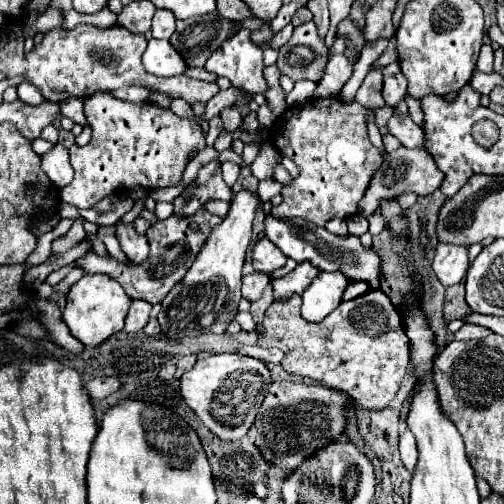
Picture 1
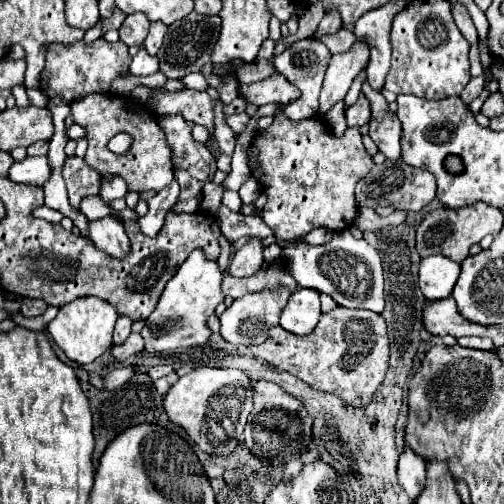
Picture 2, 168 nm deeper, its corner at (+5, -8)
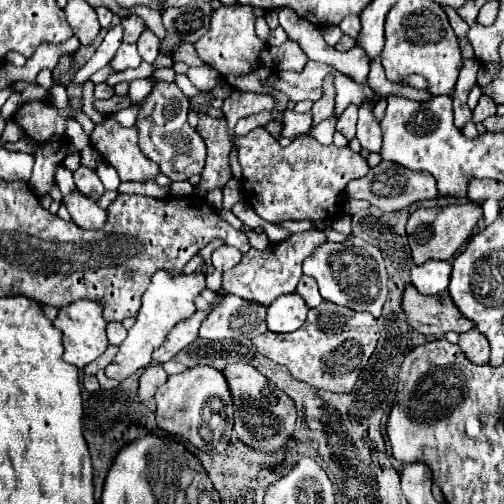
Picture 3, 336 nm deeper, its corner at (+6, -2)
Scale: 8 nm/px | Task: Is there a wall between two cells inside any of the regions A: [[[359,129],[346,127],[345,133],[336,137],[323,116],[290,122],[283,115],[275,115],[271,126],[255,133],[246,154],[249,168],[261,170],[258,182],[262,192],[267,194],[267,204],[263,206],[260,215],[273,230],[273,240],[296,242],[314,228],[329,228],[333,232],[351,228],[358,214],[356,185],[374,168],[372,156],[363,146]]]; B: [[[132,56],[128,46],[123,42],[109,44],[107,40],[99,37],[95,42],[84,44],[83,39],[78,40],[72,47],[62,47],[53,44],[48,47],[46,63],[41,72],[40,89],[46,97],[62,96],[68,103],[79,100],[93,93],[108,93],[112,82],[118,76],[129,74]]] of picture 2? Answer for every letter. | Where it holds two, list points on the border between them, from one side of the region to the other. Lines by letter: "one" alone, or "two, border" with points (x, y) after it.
A: one
B: one

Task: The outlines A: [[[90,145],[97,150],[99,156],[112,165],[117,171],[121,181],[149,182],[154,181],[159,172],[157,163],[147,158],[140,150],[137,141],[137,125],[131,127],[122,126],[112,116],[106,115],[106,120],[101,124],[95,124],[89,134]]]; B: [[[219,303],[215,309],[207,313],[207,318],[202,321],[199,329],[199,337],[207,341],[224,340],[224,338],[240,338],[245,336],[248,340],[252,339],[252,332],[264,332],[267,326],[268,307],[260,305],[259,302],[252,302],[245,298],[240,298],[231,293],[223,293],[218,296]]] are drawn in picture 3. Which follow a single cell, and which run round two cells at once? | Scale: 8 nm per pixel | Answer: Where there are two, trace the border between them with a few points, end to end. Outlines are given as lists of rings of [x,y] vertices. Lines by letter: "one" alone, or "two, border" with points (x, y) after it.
A: one
B: one

